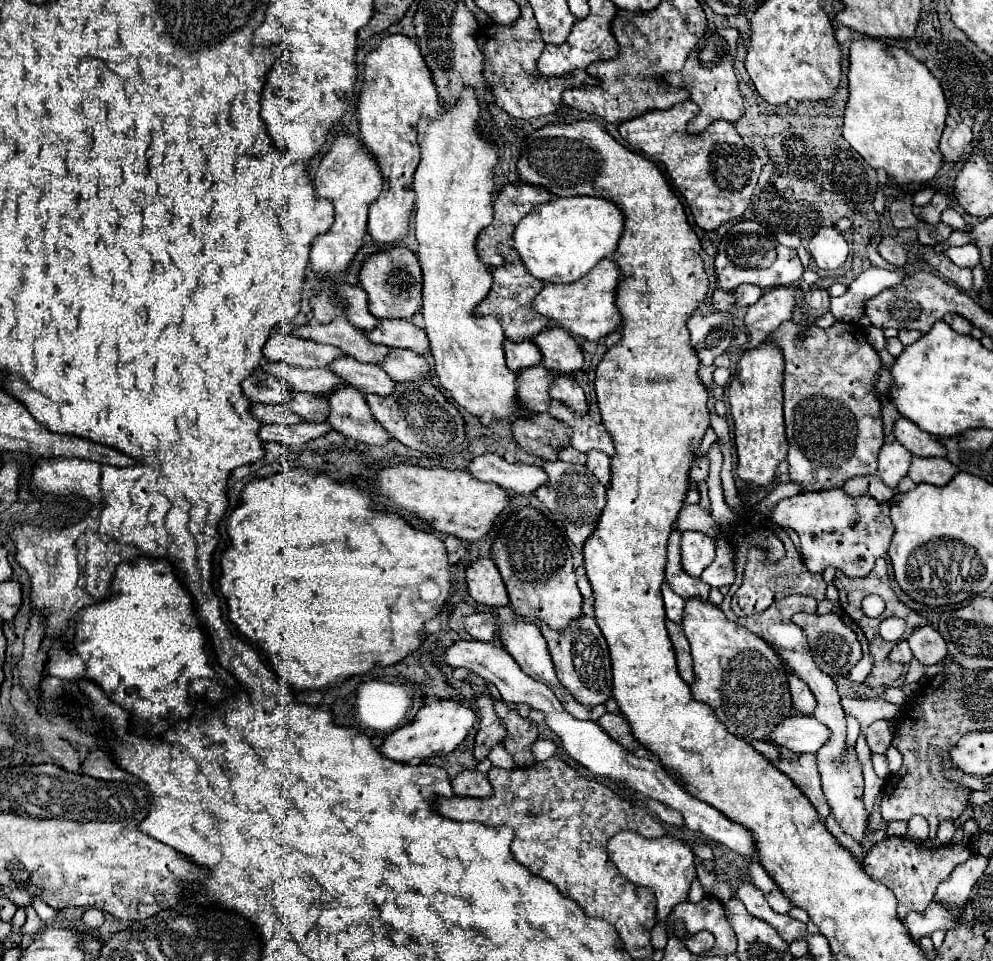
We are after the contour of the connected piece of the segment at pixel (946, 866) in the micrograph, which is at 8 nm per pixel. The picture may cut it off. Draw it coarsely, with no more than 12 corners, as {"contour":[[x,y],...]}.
{"contour":[[883,838],[863,860],[899,902],[899,918],[923,912],[935,888],[973,854],[925,850]]}

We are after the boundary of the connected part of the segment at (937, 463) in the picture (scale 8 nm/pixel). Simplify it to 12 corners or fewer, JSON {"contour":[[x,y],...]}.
{"contour":[[913,458],[915,484],[945,486],[959,470],[947,458]]}

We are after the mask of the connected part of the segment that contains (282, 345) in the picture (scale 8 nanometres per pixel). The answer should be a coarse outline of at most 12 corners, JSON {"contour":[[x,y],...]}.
{"contour":[[277,332],[263,346],[269,362],[325,368],[347,356],[335,346]]}

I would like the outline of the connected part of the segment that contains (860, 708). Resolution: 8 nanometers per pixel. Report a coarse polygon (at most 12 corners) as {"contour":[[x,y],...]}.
{"contour":[[841,698],[864,730],[901,715],[901,706],[883,700]]}

